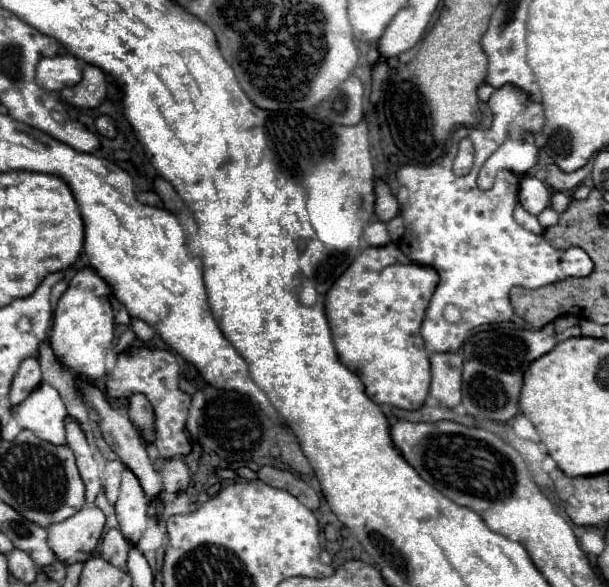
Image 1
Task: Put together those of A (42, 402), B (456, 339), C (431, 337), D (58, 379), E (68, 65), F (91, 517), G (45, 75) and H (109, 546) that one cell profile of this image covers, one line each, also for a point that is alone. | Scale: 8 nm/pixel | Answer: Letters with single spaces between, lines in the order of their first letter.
A
B C
D
E G
F
H

